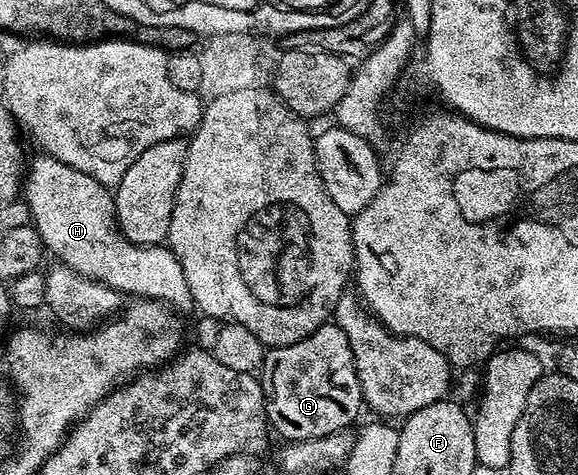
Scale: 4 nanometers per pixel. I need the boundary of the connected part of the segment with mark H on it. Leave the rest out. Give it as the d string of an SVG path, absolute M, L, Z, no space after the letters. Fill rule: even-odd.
M38 154L34 161L29 161L24 172L24 199L30 207L32 227L38 231L42 239L42 247L50 252L61 263L76 270L81 276L96 280L99 284L107 284L118 293L130 295L130 298L157 300L179 314L186 314L194 308L194 299L188 290L188 282L184 278L184 270L180 262L172 255L169 247L151 246L149 244L133 244L124 238L118 228L118 219L114 209L114 198L111 189L106 188L96 178L84 174L80 170L72 170L64 162L45 154Z

